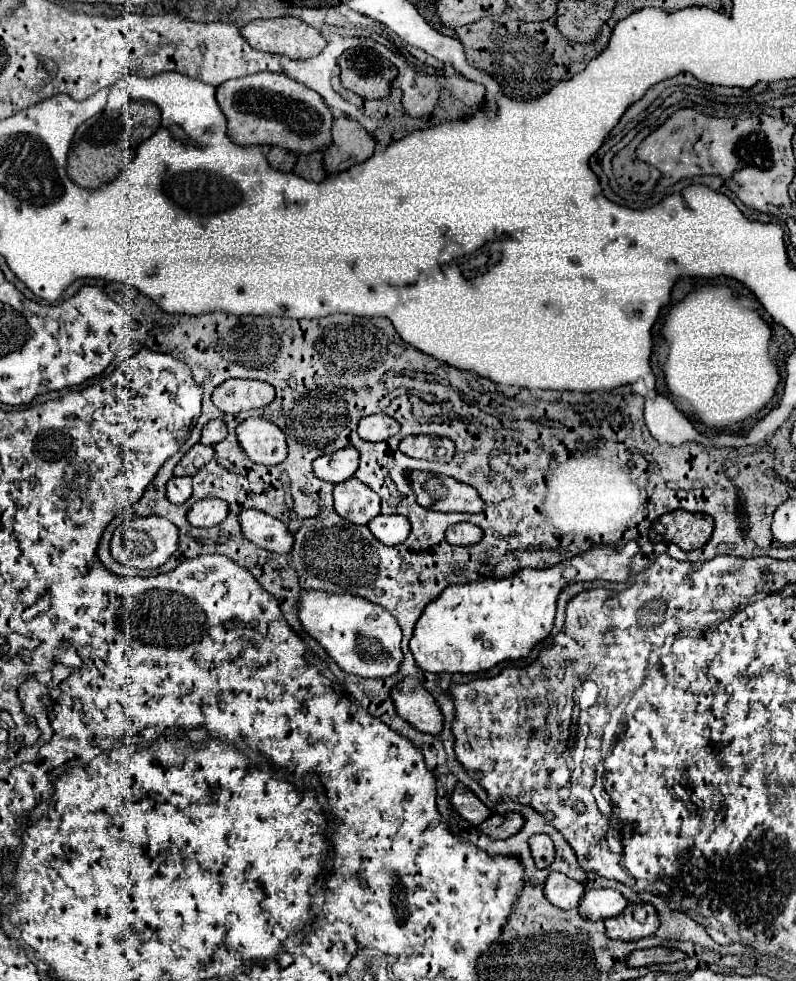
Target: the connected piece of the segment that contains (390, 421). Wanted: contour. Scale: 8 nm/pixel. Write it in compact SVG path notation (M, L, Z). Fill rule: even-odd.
M373 414L359 422L359 436L367 442L381 442L399 432L399 422L385 414Z

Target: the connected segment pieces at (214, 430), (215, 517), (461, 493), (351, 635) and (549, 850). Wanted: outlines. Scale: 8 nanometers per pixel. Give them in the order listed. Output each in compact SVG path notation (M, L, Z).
M211 420L205 428L203 428L203 436L201 436L201 444L205 446L213 446L217 442L221 442L227 436L227 426L223 420Z
M205 498L193 504L193 508L187 512L187 520L191 526L197 528L211 528L221 524L229 514L227 502L219 498Z
M411 472L411 488L419 506L435 512L467 512L483 510L483 500L469 484L433 472Z
M301 590L299 620L303 630L315 638L347 674L361 678L387 678L397 674L399 664L403 662L403 652L399 648L401 628L397 620L375 602L353 594Z
M535 834L529 840L529 848L531 848L531 854L533 854L533 860L535 860L537 868L547 868L555 858L553 840L547 834Z

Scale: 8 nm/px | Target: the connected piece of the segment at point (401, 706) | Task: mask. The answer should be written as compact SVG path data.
M403 678L393 686L391 694L395 710L405 718L413 728L425 734L437 736L443 728L443 716L437 708L433 696L419 684L417 678Z

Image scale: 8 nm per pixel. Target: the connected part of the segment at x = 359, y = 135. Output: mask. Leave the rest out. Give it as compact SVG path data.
M345 116L333 122L333 144L325 150L325 170L329 174L339 174L355 164L365 162L373 156L375 140L373 136L355 120Z

